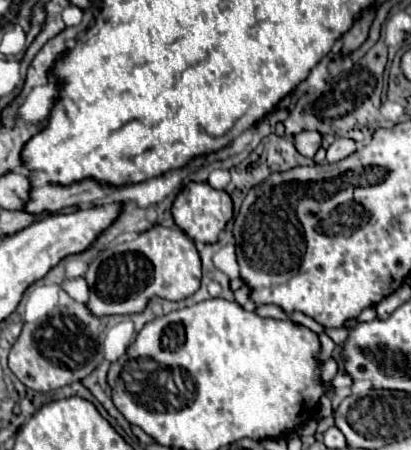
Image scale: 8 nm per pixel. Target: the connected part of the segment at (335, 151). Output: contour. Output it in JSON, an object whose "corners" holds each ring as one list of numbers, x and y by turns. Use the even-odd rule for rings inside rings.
{"corners":[[336,138,334,144,328,148,328,162,338,162,338,160,344,160,348,158,350,154,356,152,356,142,350,140,350,138]]}

